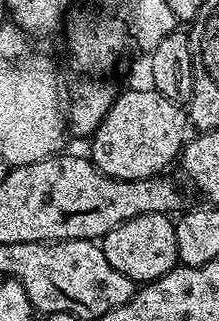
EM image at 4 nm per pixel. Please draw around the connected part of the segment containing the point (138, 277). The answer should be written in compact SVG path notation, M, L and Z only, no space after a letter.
M142 213L126 219L102 238L102 248L110 266L133 283L155 280L164 272L175 268L178 263L176 226L173 218L166 213Z

